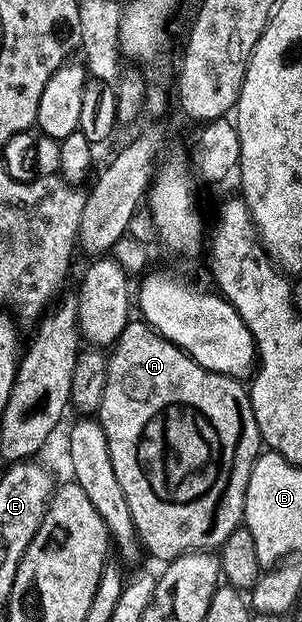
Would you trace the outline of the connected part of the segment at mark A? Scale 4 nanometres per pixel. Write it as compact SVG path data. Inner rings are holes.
M132 318L122 330L108 356L106 390L102 394L98 419L106 434L106 446L110 448L110 462L114 462L114 475L118 477L118 486L122 486L122 494L126 494L126 506L130 506L130 518L134 518L136 534L143 551L145 548L150 555L162 560L161 562L169 562L188 552L219 549L220 545L226 542L226 538L230 537L231 532L241 527L244 519L246 482L250 482L250 470L262 451L262 441L258 422L254 418L252 397L249 389L239 379L204 369L194 358L156 332L143 319Z

